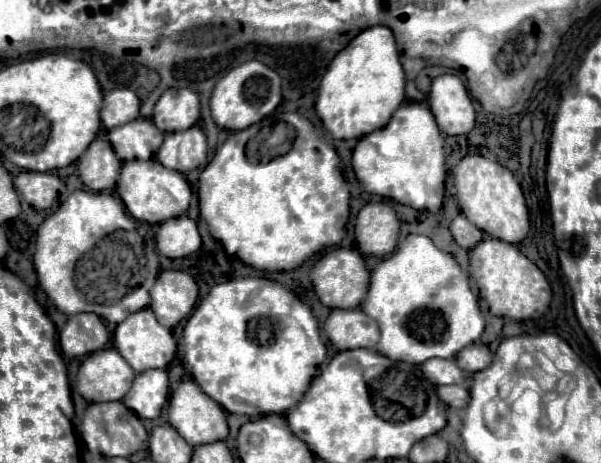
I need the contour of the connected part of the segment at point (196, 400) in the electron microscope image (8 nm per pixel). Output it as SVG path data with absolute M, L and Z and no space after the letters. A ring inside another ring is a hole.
M192 379L182 381L172 393L168 403L168 423L176 427L176 431L180 431L180 435L184 435L184 439L188 439L188 445L192 447L222 441L228 437L226 411L214 399L204 395L204 391L200 391L200 387Z

